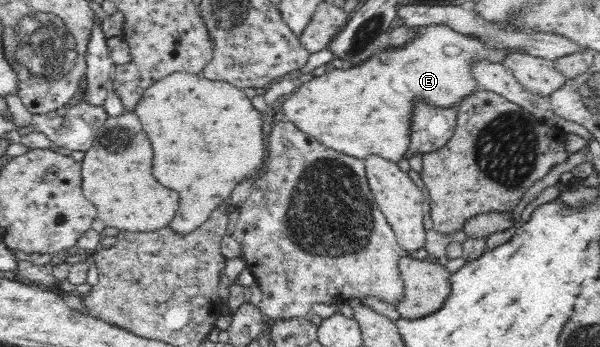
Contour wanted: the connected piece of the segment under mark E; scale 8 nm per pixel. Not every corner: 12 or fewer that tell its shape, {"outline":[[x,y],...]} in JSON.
{"outline":[[448,25],[301,82],[282,110],[329,149],[399,162],[415,106],[458,109],[489,47]]}

